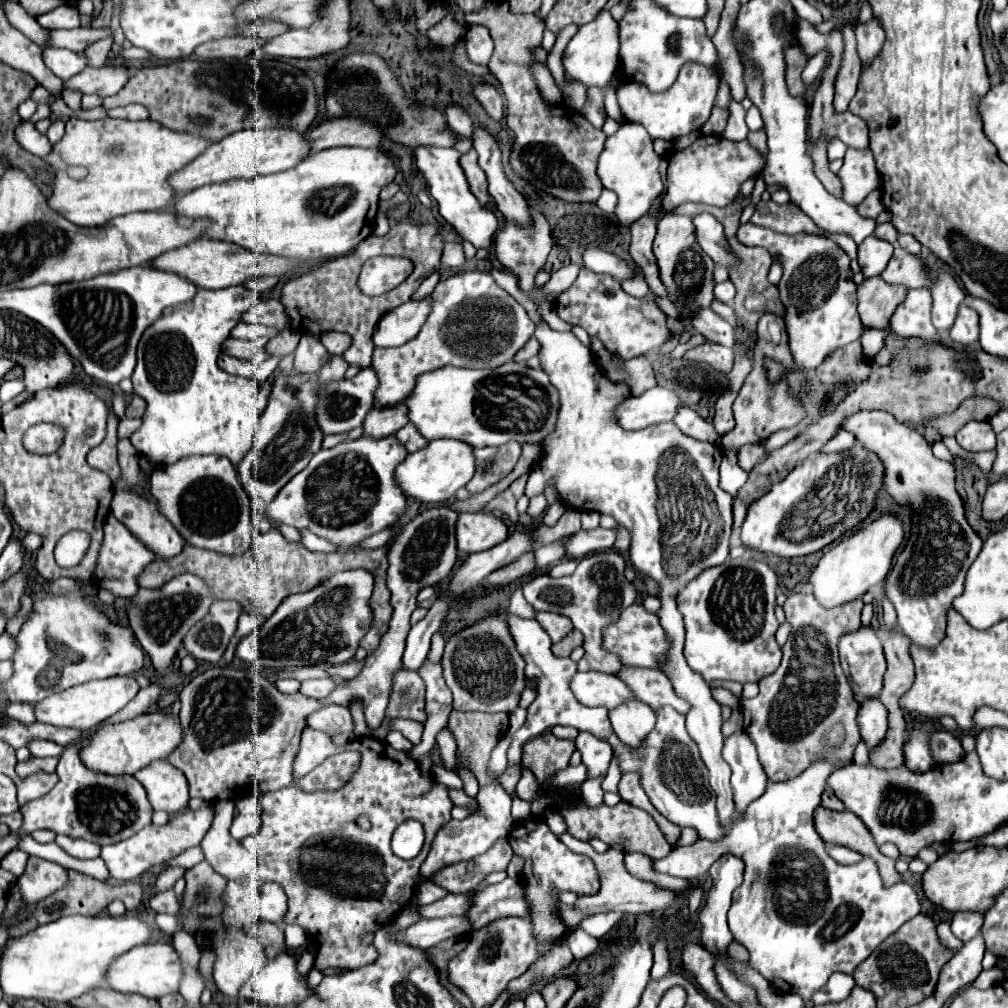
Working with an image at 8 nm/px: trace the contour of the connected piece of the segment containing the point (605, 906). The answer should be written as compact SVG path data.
M584 845L584 849L586 851L582 851L582 853L588 855L597 867L601 886L600 891L592 897L578 897L574 907L560 903L560 917L564 917L564 923L570 929L574 929L584 917L604 913L604 911L622 911L622 913L634 913L636 915L636 913L652 913L652 911L664 911L668 907L676 907L676 893L674 891L640 881L626 871L622 851L610 847L606 853L596 853L590 845Z

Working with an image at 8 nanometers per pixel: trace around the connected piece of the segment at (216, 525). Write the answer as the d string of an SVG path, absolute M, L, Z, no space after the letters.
M190 455L172 465L156 467L150 475L156 507L178 529L188 545L222 555L242 555L252 543L252 503L238 481L234 465L220 455Z

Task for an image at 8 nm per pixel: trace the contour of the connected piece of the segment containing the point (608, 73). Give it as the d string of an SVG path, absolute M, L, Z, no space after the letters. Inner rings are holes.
M602 11L592 23L582 25L578 29L578 33L572 37L572 41L566 45L564 57L562 57L562 65L564 65L564 79L582 83L584 87L602 87L606 89L606 107L610 107L610 117L616 119L620 125L628 123L616 103L616 91L610 89L610 79L612 75L618 71L616 65L616 53L618 53L618 37L616 37L616 21L612 19L612 15L608 11Z

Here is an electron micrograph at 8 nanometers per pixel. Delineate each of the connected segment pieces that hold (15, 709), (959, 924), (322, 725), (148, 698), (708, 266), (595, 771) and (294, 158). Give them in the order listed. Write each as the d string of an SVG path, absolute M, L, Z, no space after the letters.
M22 701L8 703L6 709L4 709L4 713L6 713L8 717L12 717L12 719L22 721L22 723L34 723L34 721L36 721L32 705L26 705L26 703L22 703Z
M958 911L958 913L952 913L952 921L950 921L950 927L952 927L952 933L960 939L960 941L970 941L972 937L978 935L980 927L982 927L982 915L976 913L976 911Z
M328 705L312 715L312 729L318 729L326 735L334 733L352 733L354 721L348 709L340 705Z
M152 683L148 689L140 689L140 693L118 713L114 715L112 719L108 719L106 723L114 723L114 721L126 721L126 719L132 719L132 717L138 717L142 713L148 711L150 705L156 705L158 699L160 699L160 693L162 693L162 687L160 683Z
M664 215L660 219L658 235L654 239L654 255L660 269L660 279L668 291L668 299L676 305L680 313L680 343L684 343L690 337L692 319L700 313L700 309L710 307L714 299L712 295L714 263L700 249L700 245L696 245L690 217L682 217L682 215Z
M578 733L574 743L582 755L582 765L586 765L588 779L604 777L612 759L612 747L606 741L592 737L592 733Z
M242 129L224 137L218 143L212 143L202 155L198 155L194 161L172 173L168 177L168 183L176 195L182 195L208 183L224 183L230 179L256 179L260 175L278 173L298 165L306 155L308 145L304 141L304 135L294 129Z

